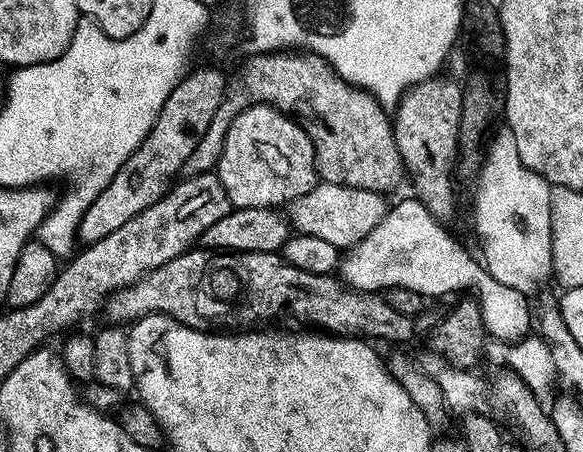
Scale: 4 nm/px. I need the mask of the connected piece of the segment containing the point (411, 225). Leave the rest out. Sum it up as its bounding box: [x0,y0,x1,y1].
[339,197,533,345]

